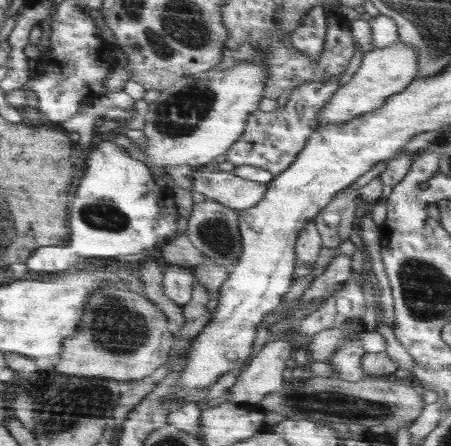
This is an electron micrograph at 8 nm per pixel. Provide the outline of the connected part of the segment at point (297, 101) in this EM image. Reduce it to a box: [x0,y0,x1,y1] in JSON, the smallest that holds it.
[225,75,341,176]

